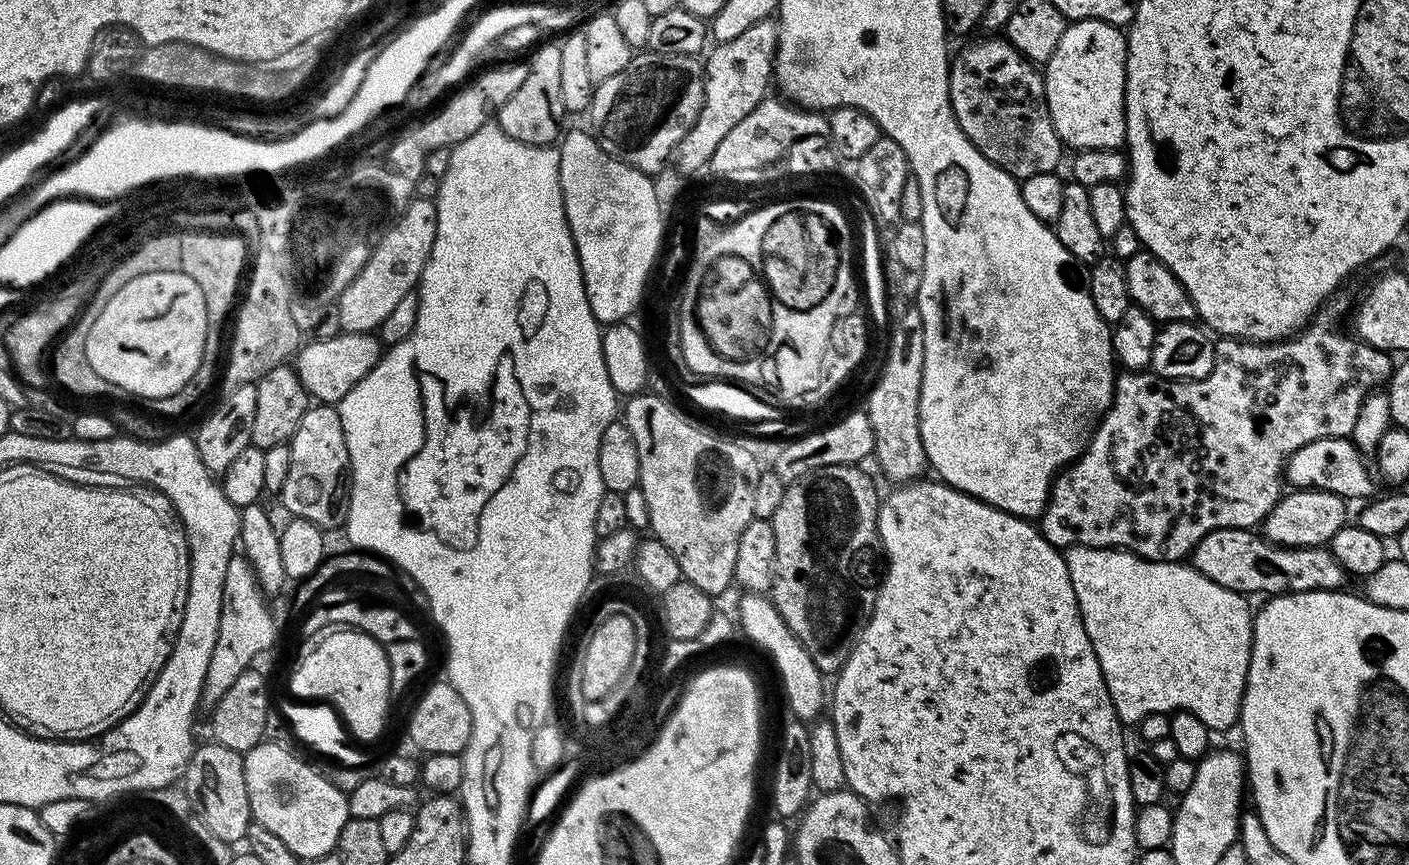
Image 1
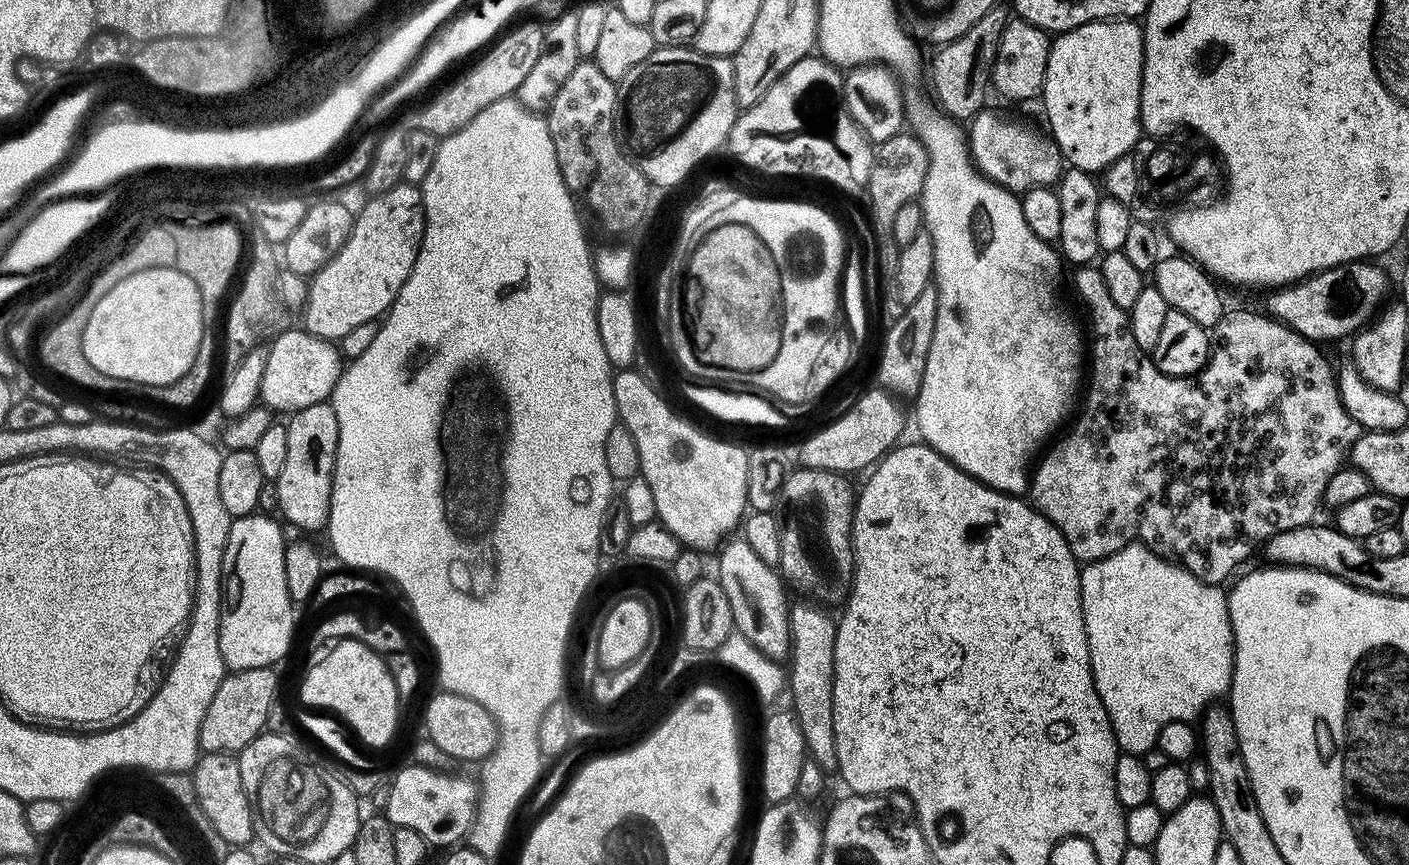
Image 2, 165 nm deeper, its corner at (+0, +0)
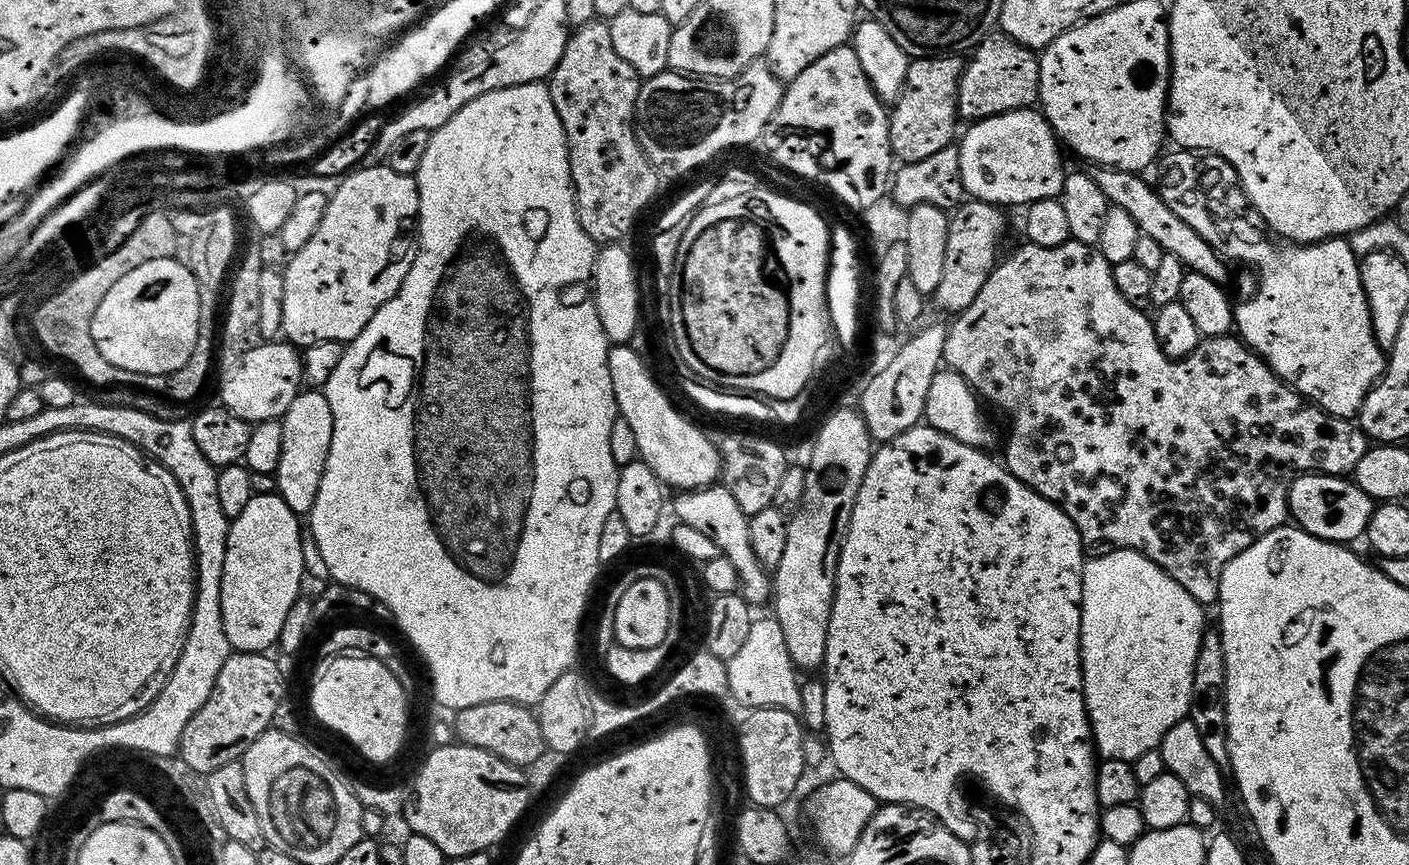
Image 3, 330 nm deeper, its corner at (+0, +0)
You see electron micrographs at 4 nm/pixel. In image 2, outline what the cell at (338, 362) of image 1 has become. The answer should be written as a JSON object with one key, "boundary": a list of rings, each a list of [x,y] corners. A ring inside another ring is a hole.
{"boundary":[[[299,327],[290,328],[281,331],[267,345],[266,374],[262,374],[260,383],[263,407],[271,408],[276,414],[291,414],[306,410],[306,406],[331,401],[332,392],[346,367],[345,357],[341,356],[339,347],[333,341],[312,336]]]}

